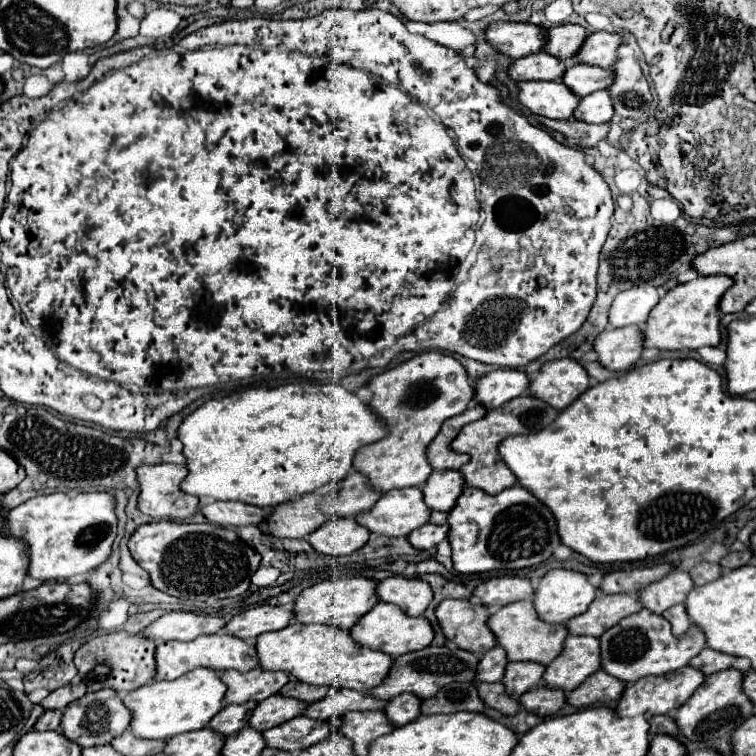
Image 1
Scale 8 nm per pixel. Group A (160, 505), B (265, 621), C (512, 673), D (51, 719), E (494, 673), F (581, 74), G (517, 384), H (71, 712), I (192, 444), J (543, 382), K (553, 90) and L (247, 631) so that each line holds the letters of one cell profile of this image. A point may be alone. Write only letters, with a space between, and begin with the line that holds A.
A
B L
C
D
E
F
G
H
I
J
K

